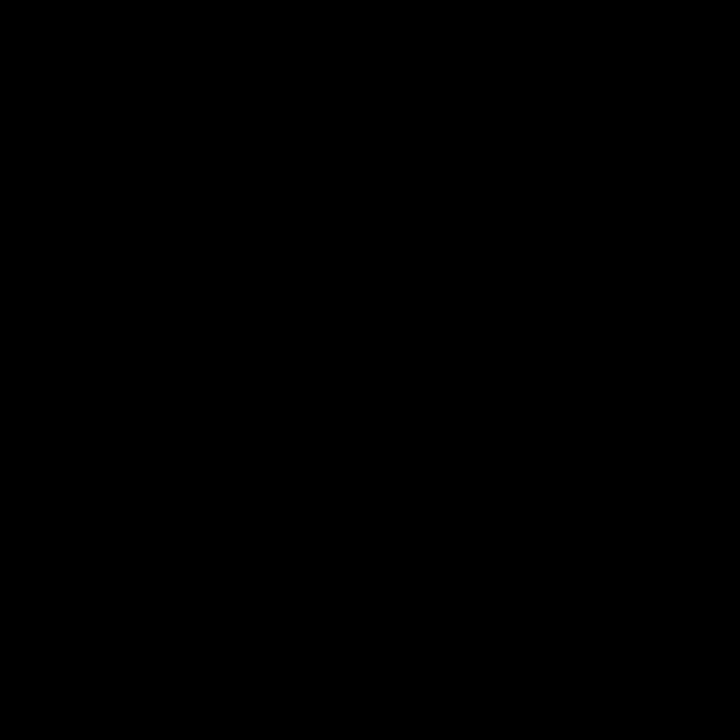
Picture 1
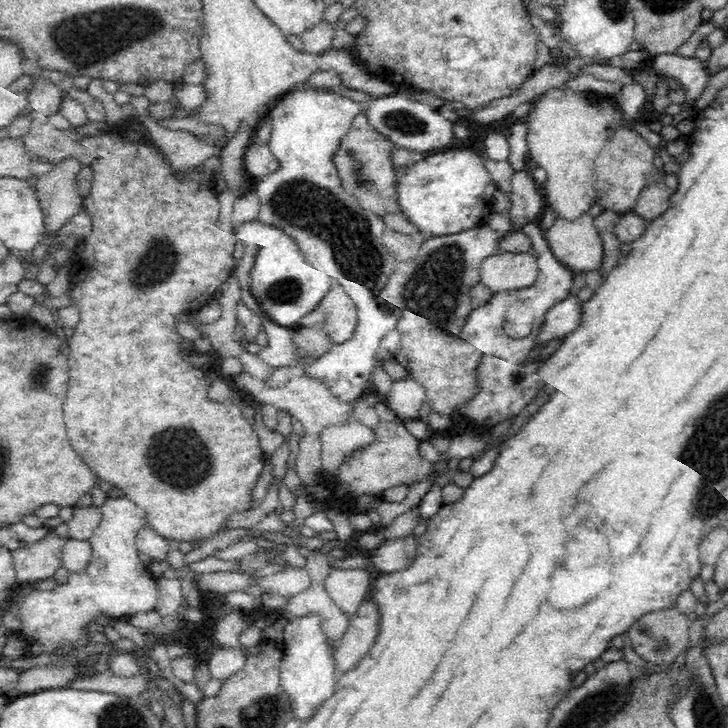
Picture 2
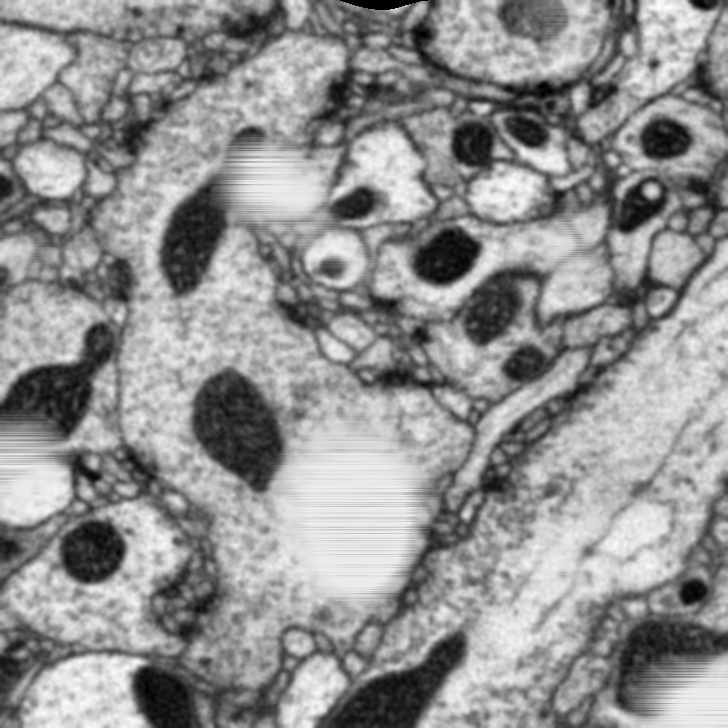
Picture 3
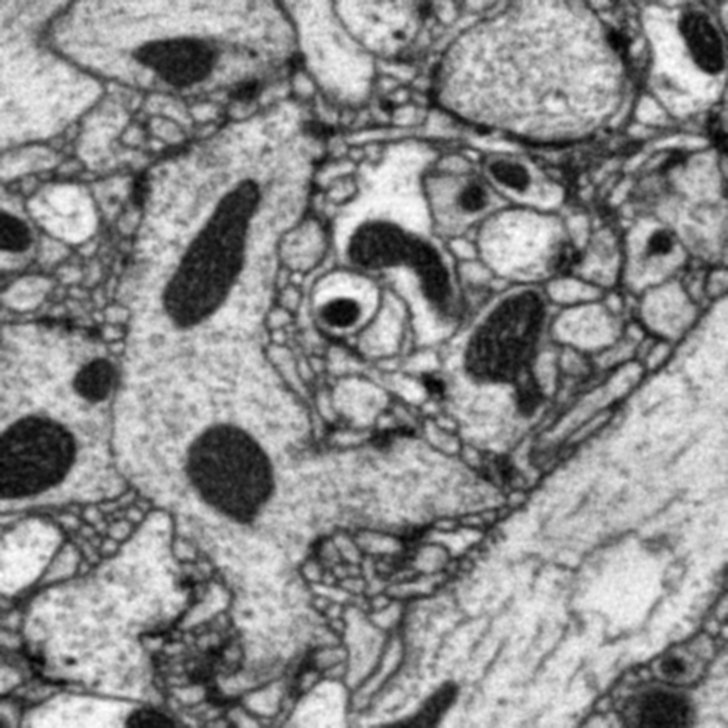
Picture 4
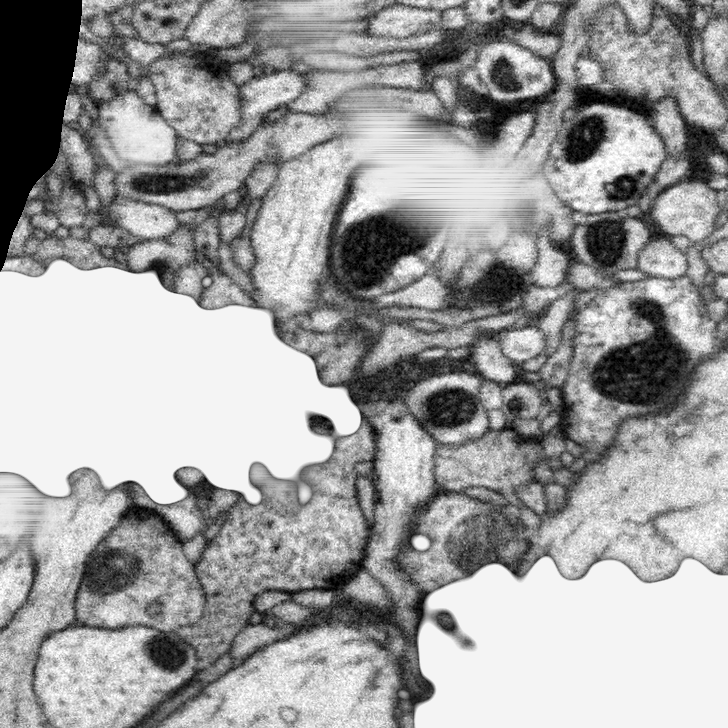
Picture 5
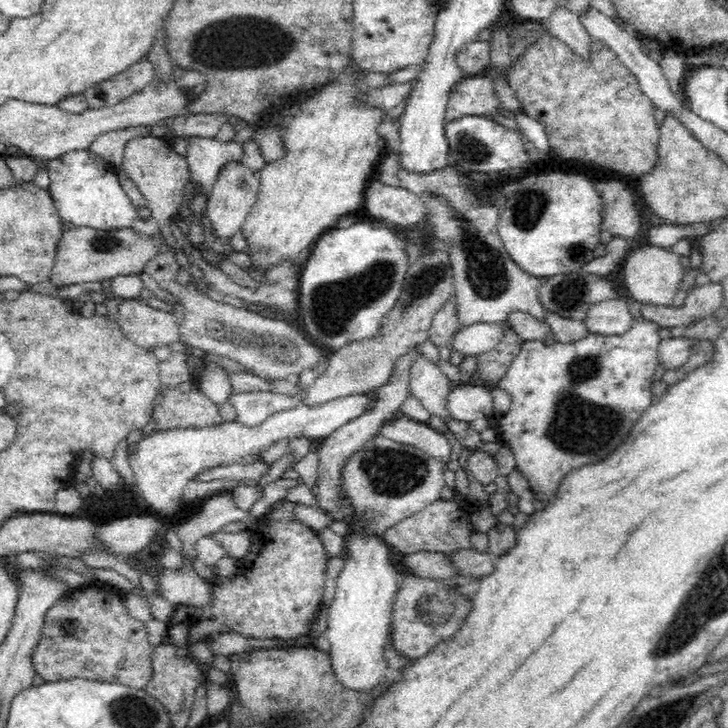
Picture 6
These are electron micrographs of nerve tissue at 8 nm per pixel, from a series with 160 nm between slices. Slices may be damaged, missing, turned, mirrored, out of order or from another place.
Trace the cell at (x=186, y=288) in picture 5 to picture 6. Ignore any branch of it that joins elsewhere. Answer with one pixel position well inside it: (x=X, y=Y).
(x=152, y=328)

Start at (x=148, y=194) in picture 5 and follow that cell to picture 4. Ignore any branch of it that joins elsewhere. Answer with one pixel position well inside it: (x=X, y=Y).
(x=24, y=293)

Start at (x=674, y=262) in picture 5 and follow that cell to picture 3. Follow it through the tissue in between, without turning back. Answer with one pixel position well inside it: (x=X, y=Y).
(x=585, y=280)

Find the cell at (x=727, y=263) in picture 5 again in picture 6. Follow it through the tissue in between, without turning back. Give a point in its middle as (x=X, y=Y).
(x=703, y=302)

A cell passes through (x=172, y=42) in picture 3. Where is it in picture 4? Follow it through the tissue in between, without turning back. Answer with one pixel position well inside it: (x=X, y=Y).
(x=169, y=106)

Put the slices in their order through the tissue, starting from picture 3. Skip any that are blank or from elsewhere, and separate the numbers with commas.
3, 4, 2, 6, 5

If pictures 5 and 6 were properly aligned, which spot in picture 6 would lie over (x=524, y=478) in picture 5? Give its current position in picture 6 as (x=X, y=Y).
(x=485, y=544)

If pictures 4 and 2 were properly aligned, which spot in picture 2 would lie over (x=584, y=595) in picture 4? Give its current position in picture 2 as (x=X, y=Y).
(x=549, y=553)

